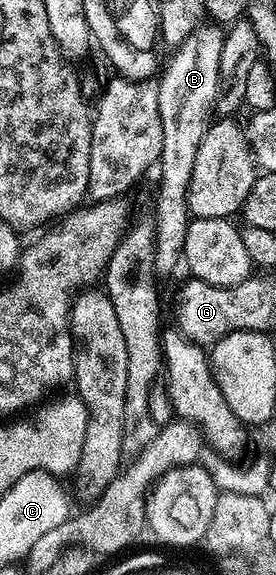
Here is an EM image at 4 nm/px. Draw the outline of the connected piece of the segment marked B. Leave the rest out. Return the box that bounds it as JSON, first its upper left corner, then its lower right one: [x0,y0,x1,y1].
[155,24,225,274]

